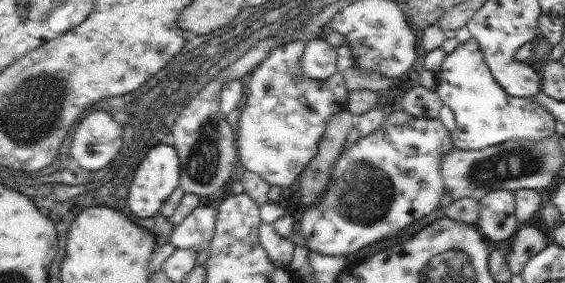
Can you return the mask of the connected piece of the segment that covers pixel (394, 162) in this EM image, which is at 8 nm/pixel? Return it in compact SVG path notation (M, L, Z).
M405 110L394 111L385 116L384 122L375 130L366 135L365 137L359 137L359 139L349 148L349 150L342 152L336 161L332 173L332 179L330 179L327 191L323 197L317 203L314 203L311 207L307 207L307 210L301 216L300 229L301 234L305 238L308 249L320 253L323 256L345 256L349 253L355 253L359 249L363 249L365 245L371 245L375 241L379 241L381 237L387 237L387 235L397 235L397 233L403 233L405 229L411 227L412 223L415 223L417 219L429 215L432 211L435 211L440 207L439 201L441 201L442 195L445 193L443 178L442 178L442 157L450 152L453 148L452 137L445 128L445 125L437 118L425 118L425 117L413 117L409 115Z

